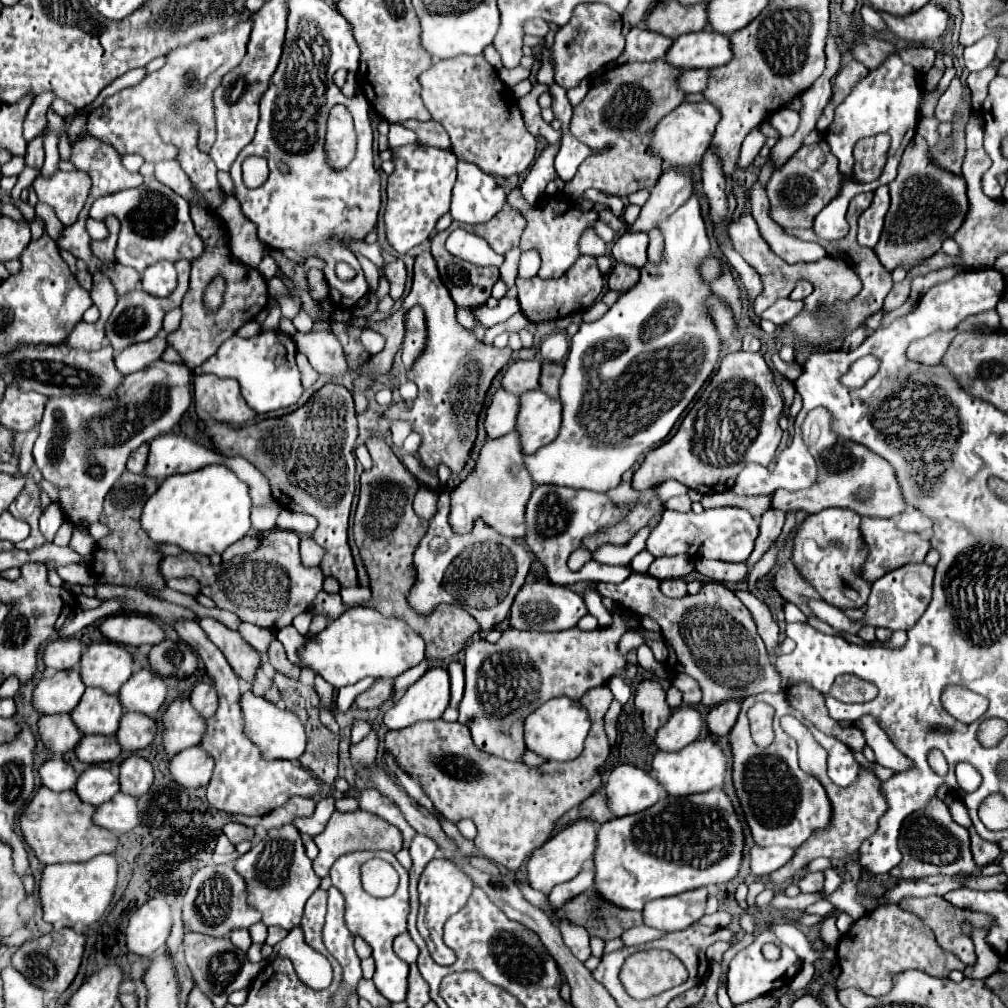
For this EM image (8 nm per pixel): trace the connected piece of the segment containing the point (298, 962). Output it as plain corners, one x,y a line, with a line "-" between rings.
295,927
293,931
289,931
289,935
273,947
269,961
275,957
289,959
297,969
299,979
311,989
327,989
331,985
333,973
331,973
329,961
305,943
301,927

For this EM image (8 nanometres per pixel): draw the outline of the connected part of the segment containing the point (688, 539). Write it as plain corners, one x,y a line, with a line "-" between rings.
719,507
695,515
693,511
680,513
667,509
661,517
661,523
647,537
647,551
653,557
687,553
691,559
697,559
701,555
709,559
741,563
751,555
757,535
759,535
759,521
749,511
741,511
735,507

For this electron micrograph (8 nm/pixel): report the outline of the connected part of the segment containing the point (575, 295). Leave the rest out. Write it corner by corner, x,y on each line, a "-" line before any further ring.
581,255
581,259
577,259
577,263
573,263
573,267
559,279
531,277
531,279
517,279
515,285
517,285
517,297
521,303
521,311
531,323
539,323
539,321
561,319
573,311
579,311
579,309
583,311
591,307
603,289
603,277
597,269
595,257

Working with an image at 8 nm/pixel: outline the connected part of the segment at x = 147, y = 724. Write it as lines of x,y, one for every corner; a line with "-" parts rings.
129,711
121,719
117,739
121,739
121,747
125,747
127,751
137,751
151,745
155,733
157,733
157,725
151,717

